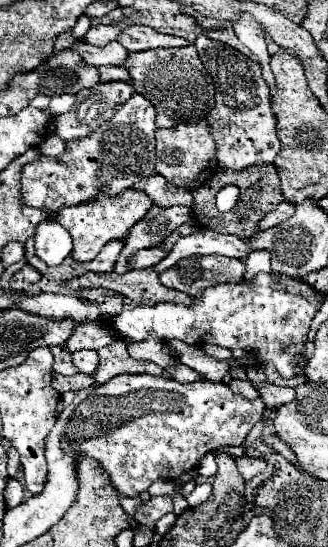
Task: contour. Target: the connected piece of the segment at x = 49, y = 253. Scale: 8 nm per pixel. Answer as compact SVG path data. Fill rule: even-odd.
M53 219L38 225L34 240L36 255L48 266L58 266L72 252L70 234Z

